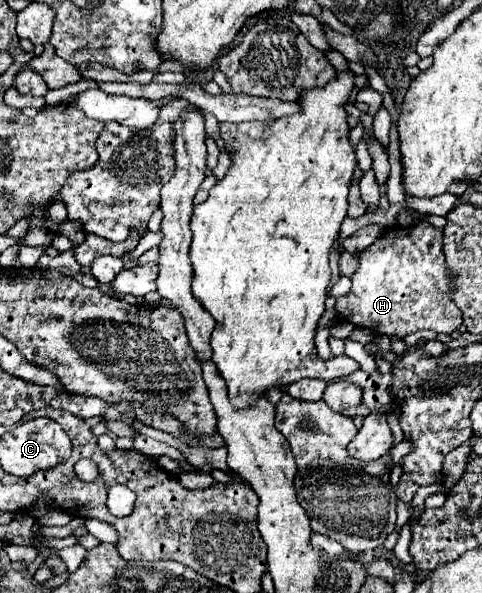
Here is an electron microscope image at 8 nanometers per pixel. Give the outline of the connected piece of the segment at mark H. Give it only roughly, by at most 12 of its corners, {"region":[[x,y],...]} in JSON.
{"region":[[427,220],[359,254],[335,310],[401,338],[463,318]]}

